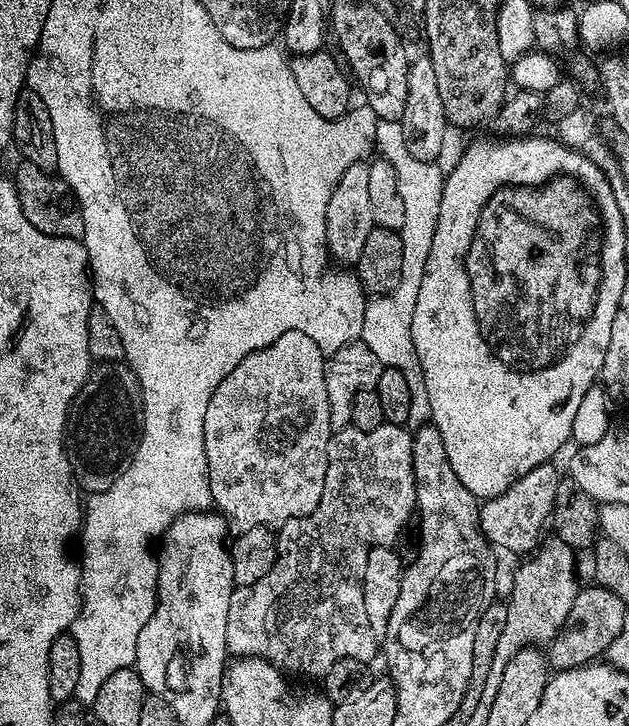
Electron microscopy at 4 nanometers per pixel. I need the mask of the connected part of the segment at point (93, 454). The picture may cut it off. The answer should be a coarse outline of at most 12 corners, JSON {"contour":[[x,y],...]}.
{"contour":[[100,362],[68,410],[76,483],[105,492],[132,461],[144,392]]}

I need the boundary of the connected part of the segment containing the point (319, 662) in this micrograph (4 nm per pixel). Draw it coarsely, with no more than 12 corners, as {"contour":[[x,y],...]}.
{"contour":[[349,426],[226,642],[323,678],[377,659],[362,578],[416,512],[413,433]]}

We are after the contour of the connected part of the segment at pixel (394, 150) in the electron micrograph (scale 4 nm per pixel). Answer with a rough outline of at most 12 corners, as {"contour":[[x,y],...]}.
{"contour":[[377,120],[374,148],[394,166],[406,206],[405,253],[436,223],[445,169],[414,158],[403,123]]}

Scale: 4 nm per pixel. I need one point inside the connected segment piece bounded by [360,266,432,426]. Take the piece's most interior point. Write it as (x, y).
(386, 329)

